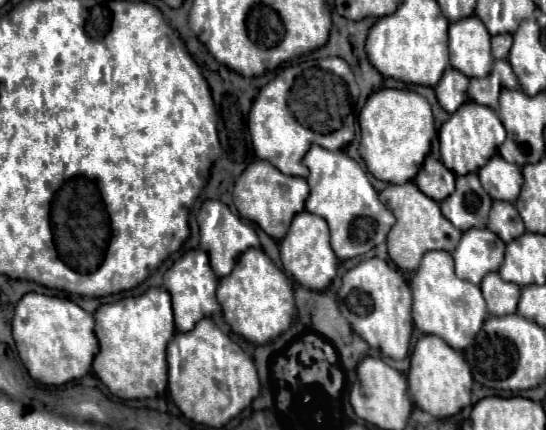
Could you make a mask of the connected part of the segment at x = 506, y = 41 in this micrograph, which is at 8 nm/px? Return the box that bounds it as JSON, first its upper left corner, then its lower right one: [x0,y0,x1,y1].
[492,35,512,59]

